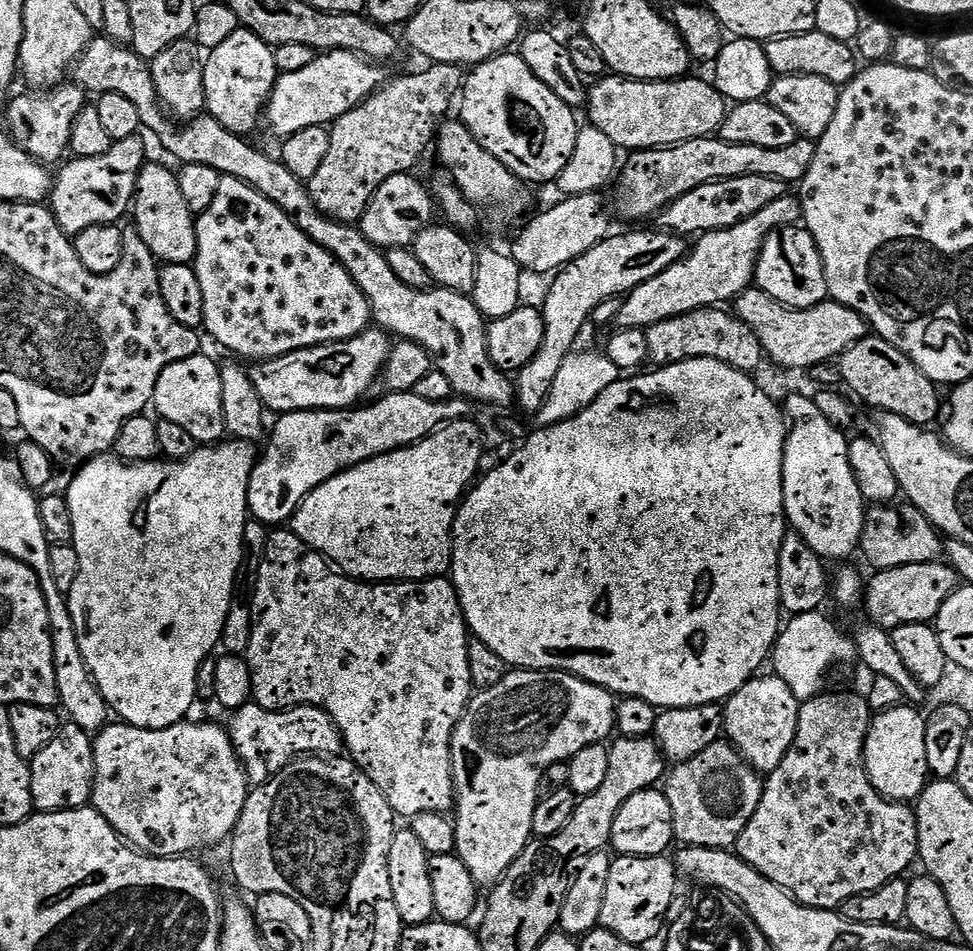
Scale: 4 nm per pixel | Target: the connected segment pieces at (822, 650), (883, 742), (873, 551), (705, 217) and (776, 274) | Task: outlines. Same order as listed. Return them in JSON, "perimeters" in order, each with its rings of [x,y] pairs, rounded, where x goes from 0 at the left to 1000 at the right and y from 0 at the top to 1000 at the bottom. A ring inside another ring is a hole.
{"perimeters":[[[[846,642],[829,644],[814,648],[803,659],[802,668],[798,670],[798,678],[791,687],[791,702],[808,721],[812,721],[812,730],[820,737],[828,737],[842,732],[848,727],[847,714],[851,706],[858,698],[872,698],[881,693],[880,675],[875,668],[872,669],[855,652],[847,649]]],[[[926,742],[897,752],[888,781],[888,804],[894,822],[902,835],[913,841],[940,843],[946,840],[956,823],[952,801],[951,750],[940,749],[940,743]]],[[[932,528],[901,530],[889,537],[882,580],[897,593],[897,598],[960,593],[967,588],[971,576],[972,572],[967,560],[937,530]]],[[[760,185],[758,187],[746,187],[745,189],[732,189],[729,193],[717,196],[701,208],[697,208],[691,215],[686,215],[676,225],[677,239],[683,244],[695,245],[699,249],[715,250],[725,244],[742,242],[771,229],[771,225],[779,225],[791,212],[808,205],[808,196],[800,187],[787,187],[786,185]]],[[[807,238],[791,245],[777,277],[775,299],[809,324],[831,324],[852,314],[843,264],[829,240]]]]}

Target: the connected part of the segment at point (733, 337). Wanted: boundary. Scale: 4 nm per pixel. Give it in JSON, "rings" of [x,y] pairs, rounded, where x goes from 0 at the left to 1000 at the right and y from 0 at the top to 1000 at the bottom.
{"rings":[[[740,322],[717,324],[668,342],[664,347],[666,379],[672,381],[671,384],[681,385],[709,376],[734,376],[746,381],[746,385],[754,385],[760,391],[776,392],[776,387],[787,379],[779,351],[775,351],[761,332],[744,327],[748,326]]]}

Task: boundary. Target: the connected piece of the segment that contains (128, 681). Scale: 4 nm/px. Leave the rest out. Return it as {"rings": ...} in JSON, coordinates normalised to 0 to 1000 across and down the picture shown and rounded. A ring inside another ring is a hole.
{"rings":[[[237,461],[231,462],[229,465],[220,467],[211,467],[202,470],[200,475],[187,482],[186,484],[174,484],[172,482],[161,482],[159,484],[147,484],[141,488],[136,488],[132,484],[124,484],[118,477],[108,477],[106,479],[96,479],[94,484],[86,485],[77,493],[78,502],[70,509],[68,521],[70,531],[72,532],[72,549],[76,549],[76,562],[74,563],[74,575],[77,576],[80,583],[80,608],[76,608],[76,616],[68,625],[70,628],[70,640],[72,641],[72,650],[76,654],[76,662],[80,671],[80,679],[84,683],[84,692],[88,692],[88,700],[92,705],[92,709],[97,713],[97,717],[101,721],[101,726],[105,730],[105,734],[111,739],[112,746],[116,750],[119,749],[124,758],[128,761],[137,761],[143,766],[153,766],[154,768],[166,768],[174,766],[180,761],[186,760],[190,756],[189,753],[197,744],[197,739],[202,739],[203,733],[201,730],[201,714],[203,713],[203,700],[208,700],[210,694],[215,693],[219,689],[218,685],[224,681],[226,677],[226,668],[228,667],[228,658],[232,654],[232,646],[240,637],[238,631],[238,621],[243,618],[243,605],[247,601],[247,588],[252,588],[253,577],[251,575],[251,555],[254,553],[257,546],[255,537],[255,512],[257,511],[257,503],[259,495],[263,493],[265,487],[265,475],[263,475],[258,466],[254,463],[240,463]]]}

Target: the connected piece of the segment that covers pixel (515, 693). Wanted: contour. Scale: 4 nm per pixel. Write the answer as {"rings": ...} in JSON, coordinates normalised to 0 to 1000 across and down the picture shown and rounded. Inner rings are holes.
{"rings":[[[526,705],[522,710],[512,717],[512,721],[490,727],[481,739],[481,744],[477,753],[465,769],[465,812],[466,826],[468,829],[467,865],[469,868],[469,895],[468,899],[473,901],[473,905],[483,915],[490,932],[505,932],[511,930],[518,922],[520,915],[536,898],[536,894],[543,889],[543,884],[548,882],[547,861],[551,851],[551,842],[555,840],[555,823],[557,814],[565,805],[579,803],[590,797],[594,789],[598,789],[607,782],[620,782],[634,769],[633,746],[635,736],[630,729],[625,728],[619,721],[610,721],[610,717],[602,717],[585,707],[568,707],[566,705]]]}

